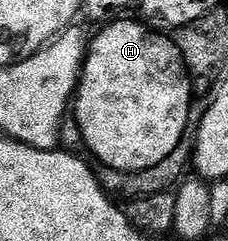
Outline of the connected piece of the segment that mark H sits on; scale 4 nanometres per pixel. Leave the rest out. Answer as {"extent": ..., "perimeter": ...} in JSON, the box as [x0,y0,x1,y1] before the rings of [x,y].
{"extent":[74,18,192,172],"perimeter":[[[122,18],[108,25],[105,25],[101,32],[89,45],[85,61],[81,69],[81,77],[78,81],[76,97],[74,100],[74,115],[82,130],[82,136],[87,151],[96,156],[96,160],[104,165],[109,165],[112,169],[122,170],[123,172],[141,172],[149,169],[150,166],[156,166],[162,159],[168,158],[170,154],[178,147],[181,138],[187,133],[189,127],[189,106],[192,101],[192,81],[188,73],[188,67],[185,66],[185,60],[182,58],[181,51],[178,50],[176,41],[173,37],[158,34],[148,30],[143,23],[128,21],[128,18]]]}

